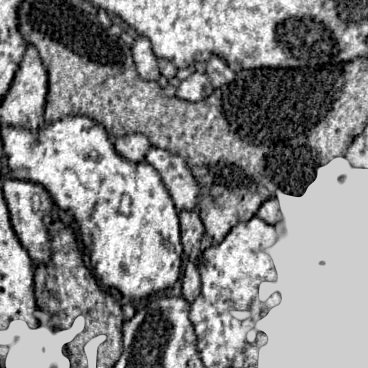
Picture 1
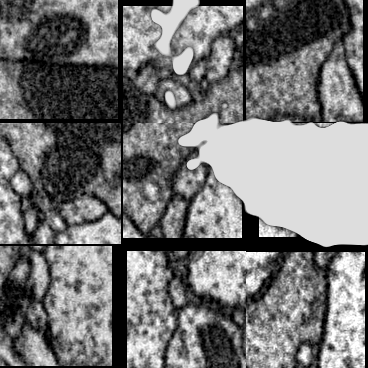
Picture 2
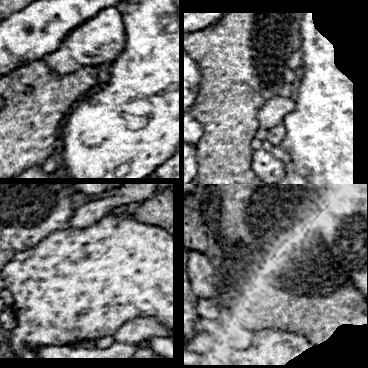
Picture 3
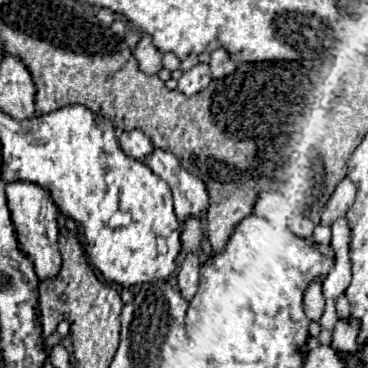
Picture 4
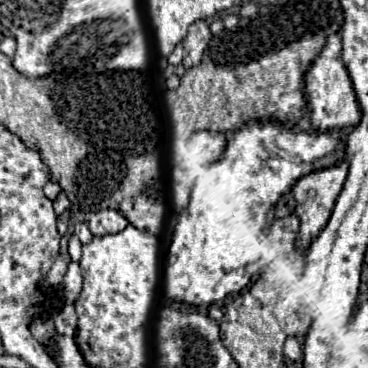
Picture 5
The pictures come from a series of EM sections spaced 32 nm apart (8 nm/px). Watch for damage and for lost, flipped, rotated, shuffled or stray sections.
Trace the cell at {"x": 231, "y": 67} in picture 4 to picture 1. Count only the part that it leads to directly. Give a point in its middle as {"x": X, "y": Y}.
{"x": 217, "y": 71}

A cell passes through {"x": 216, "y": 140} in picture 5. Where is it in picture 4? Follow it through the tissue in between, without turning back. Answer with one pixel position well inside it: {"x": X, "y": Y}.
{"x": 136, "y": 144}

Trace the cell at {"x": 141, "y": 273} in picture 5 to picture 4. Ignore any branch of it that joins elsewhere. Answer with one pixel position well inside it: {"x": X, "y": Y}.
{"x": 237, "y": 333}

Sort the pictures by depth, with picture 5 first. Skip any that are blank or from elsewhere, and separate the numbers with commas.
5, 2, 1, 3, 4

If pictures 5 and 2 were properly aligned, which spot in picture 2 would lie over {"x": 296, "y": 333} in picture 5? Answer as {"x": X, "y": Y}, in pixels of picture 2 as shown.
{"x": 308, "y": 340}

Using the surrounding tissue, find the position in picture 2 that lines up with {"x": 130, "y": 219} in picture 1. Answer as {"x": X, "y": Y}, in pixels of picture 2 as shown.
{"x": 237, "y": 213}

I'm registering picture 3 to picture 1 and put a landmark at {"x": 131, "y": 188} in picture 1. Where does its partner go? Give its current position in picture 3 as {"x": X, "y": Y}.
{"x": 158, "y": 122}

